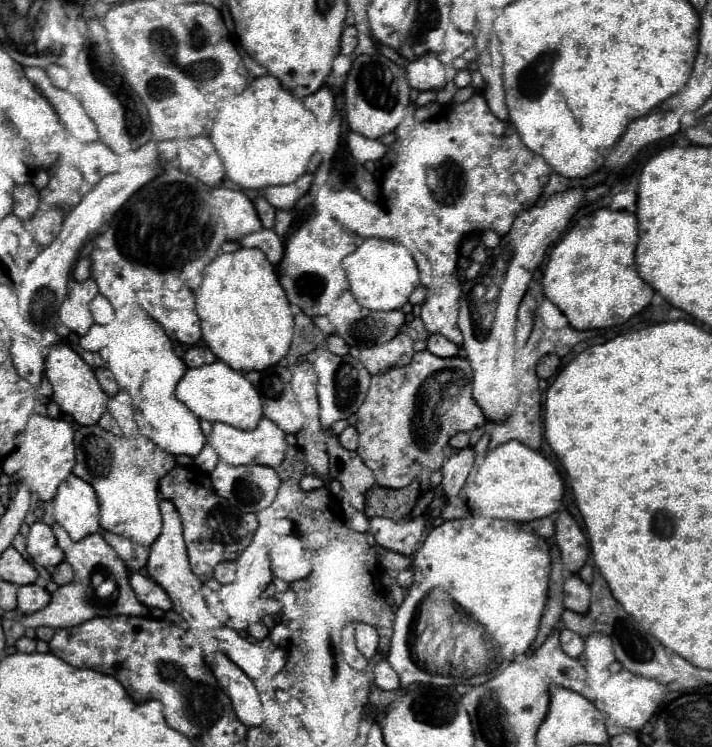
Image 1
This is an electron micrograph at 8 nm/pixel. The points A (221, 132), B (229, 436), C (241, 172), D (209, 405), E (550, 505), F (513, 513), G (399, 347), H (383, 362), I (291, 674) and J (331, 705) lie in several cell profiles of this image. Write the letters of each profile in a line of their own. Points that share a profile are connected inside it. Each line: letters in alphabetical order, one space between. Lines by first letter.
A C
B
D
E F
G H
I J

